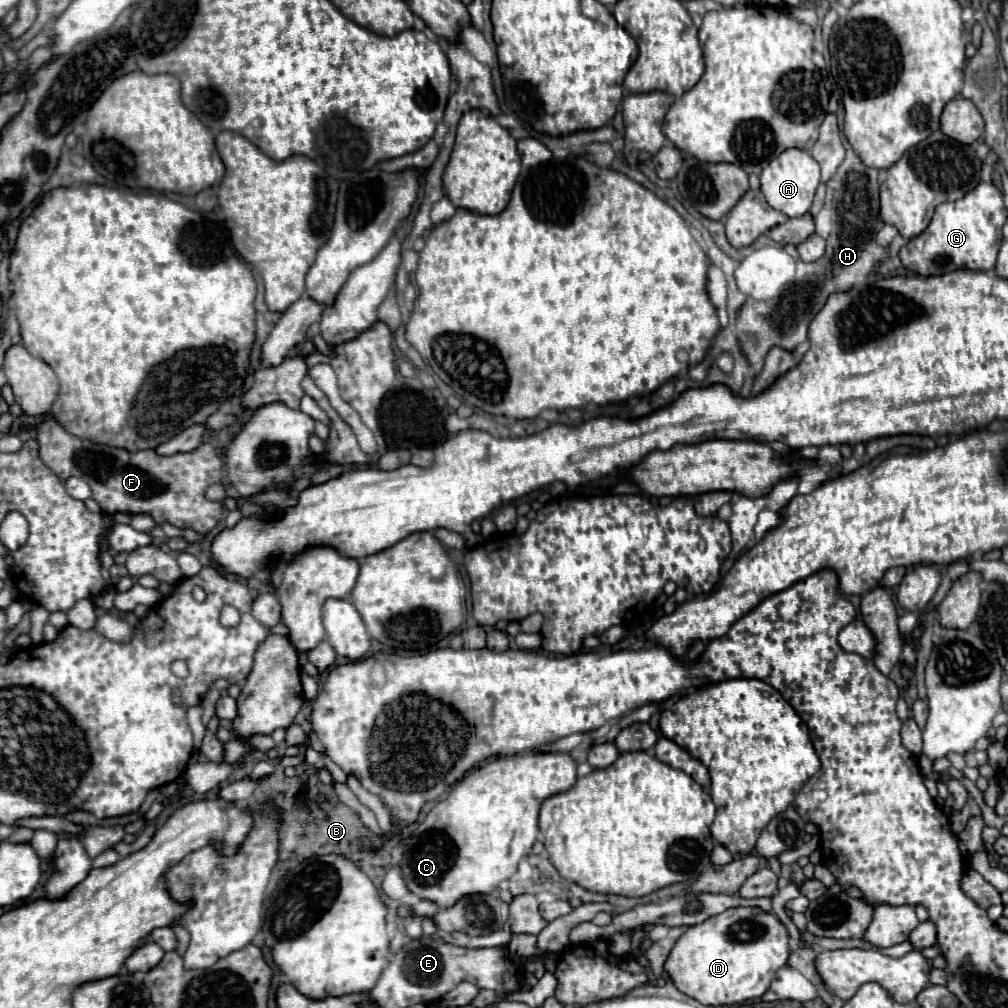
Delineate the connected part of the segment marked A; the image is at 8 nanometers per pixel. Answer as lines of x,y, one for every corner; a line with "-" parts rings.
789,148
783,150
773,162
769,162
769,166
761,172
761,192
765,194
767,202
775,208
781,210
783,214
787,214
789,218
799,218
803,214
809,212
815,190
821,182
821,174
819,174
819,164
817,160
813,160
805,150
801,148

